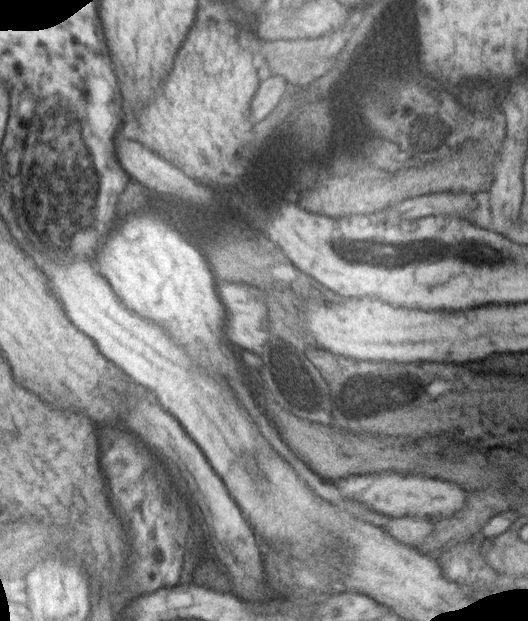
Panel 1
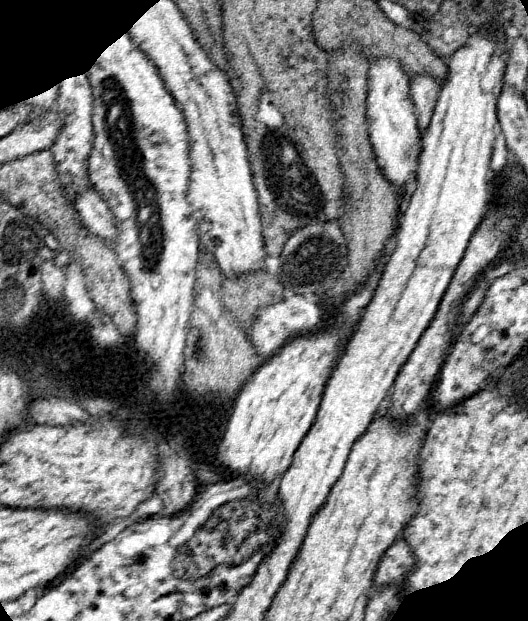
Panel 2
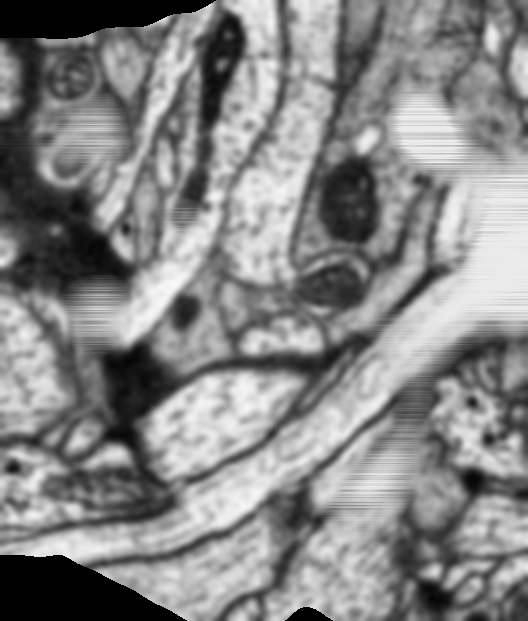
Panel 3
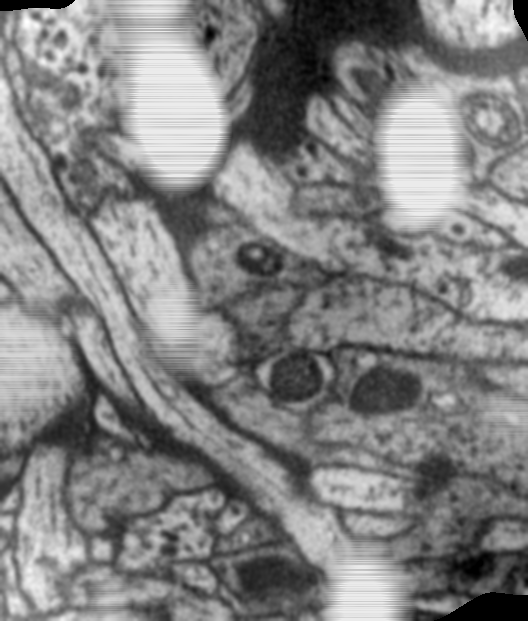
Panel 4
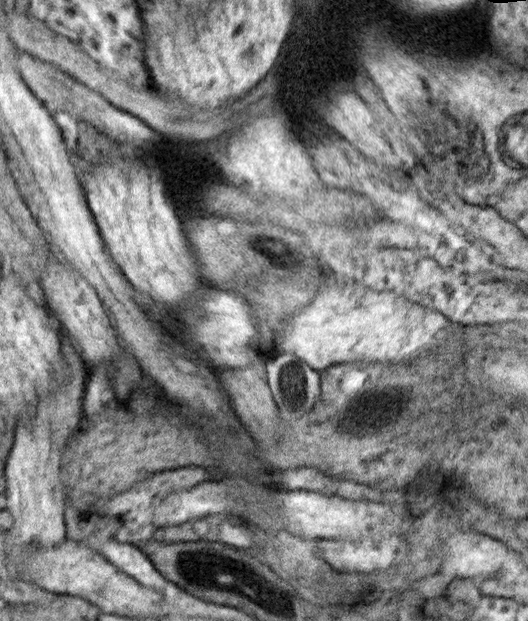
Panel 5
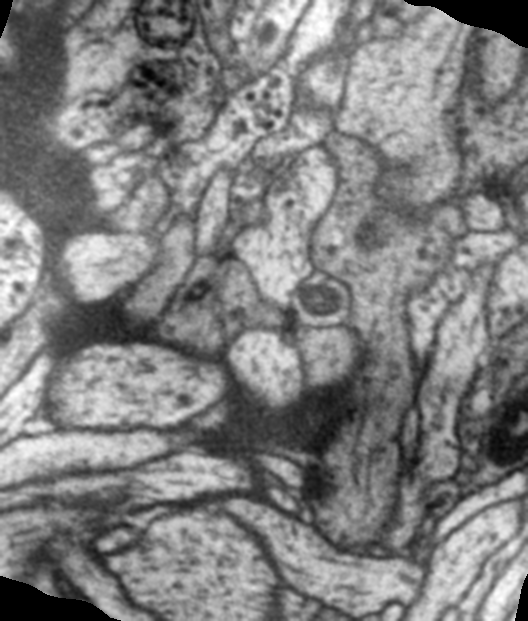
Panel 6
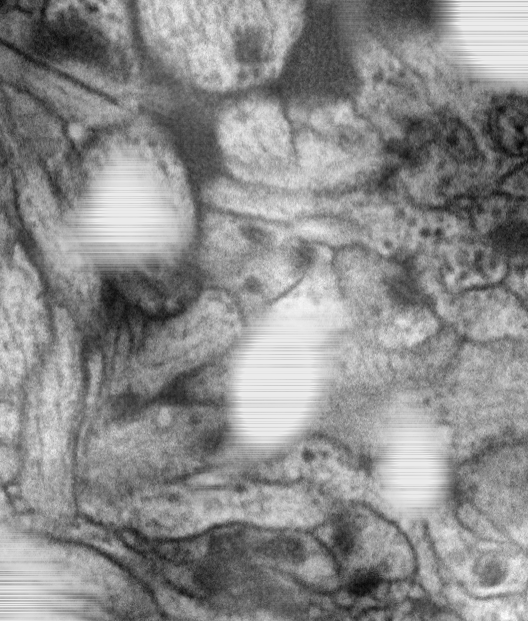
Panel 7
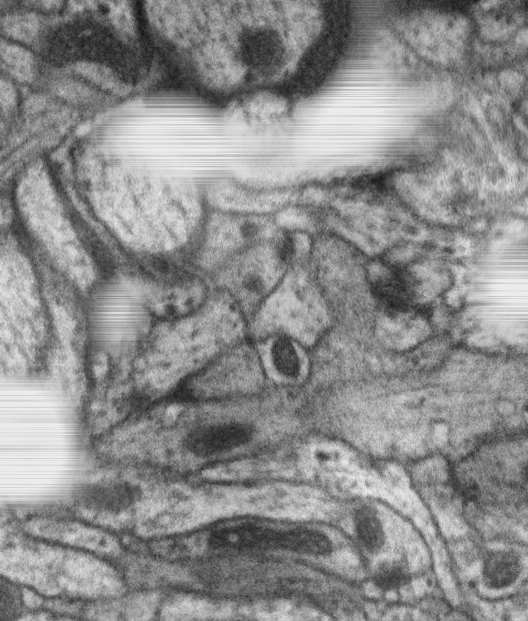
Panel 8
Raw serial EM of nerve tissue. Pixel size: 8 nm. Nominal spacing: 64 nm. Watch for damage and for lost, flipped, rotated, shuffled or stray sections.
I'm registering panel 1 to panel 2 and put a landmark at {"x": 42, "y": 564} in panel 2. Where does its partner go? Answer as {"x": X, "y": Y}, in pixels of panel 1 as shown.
{"x": 123, "y": 17}

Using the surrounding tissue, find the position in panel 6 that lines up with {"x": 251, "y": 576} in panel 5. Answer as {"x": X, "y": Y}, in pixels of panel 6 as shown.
{"x": 521, "y": 403}

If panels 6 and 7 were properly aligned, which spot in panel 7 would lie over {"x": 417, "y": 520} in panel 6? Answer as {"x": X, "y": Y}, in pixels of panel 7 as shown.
{"x": 113, "y": 518}

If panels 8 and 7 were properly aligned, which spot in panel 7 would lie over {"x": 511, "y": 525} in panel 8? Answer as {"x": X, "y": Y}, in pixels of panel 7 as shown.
{"x": 505, "y": 525}

